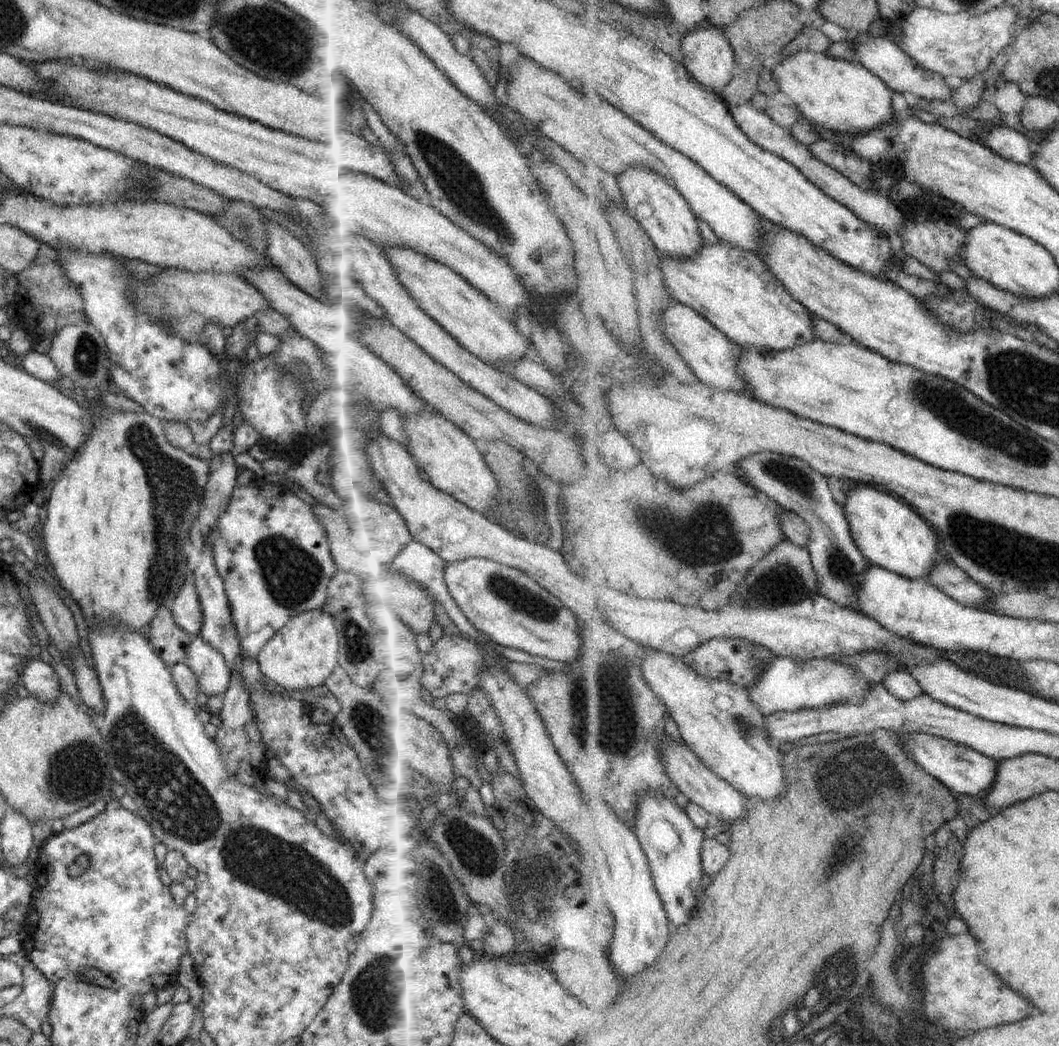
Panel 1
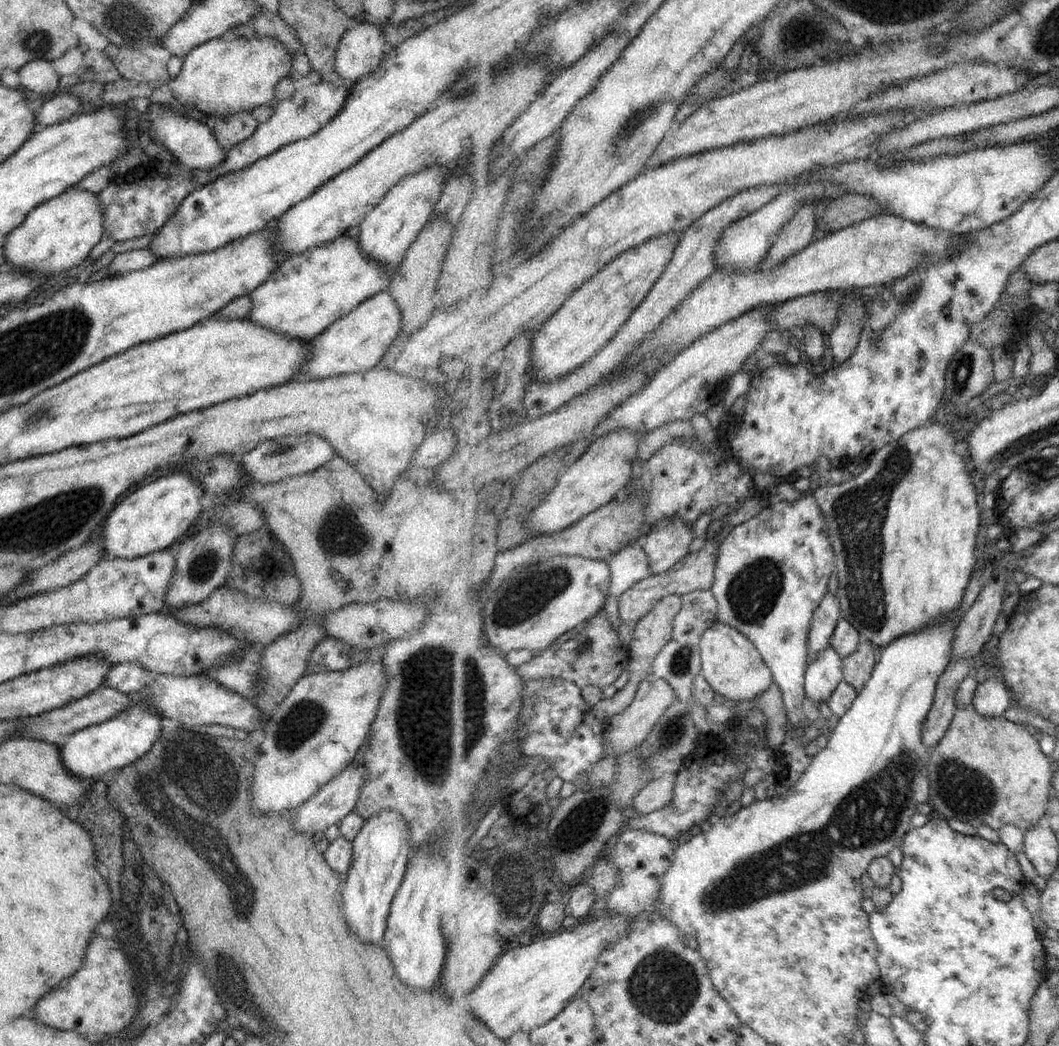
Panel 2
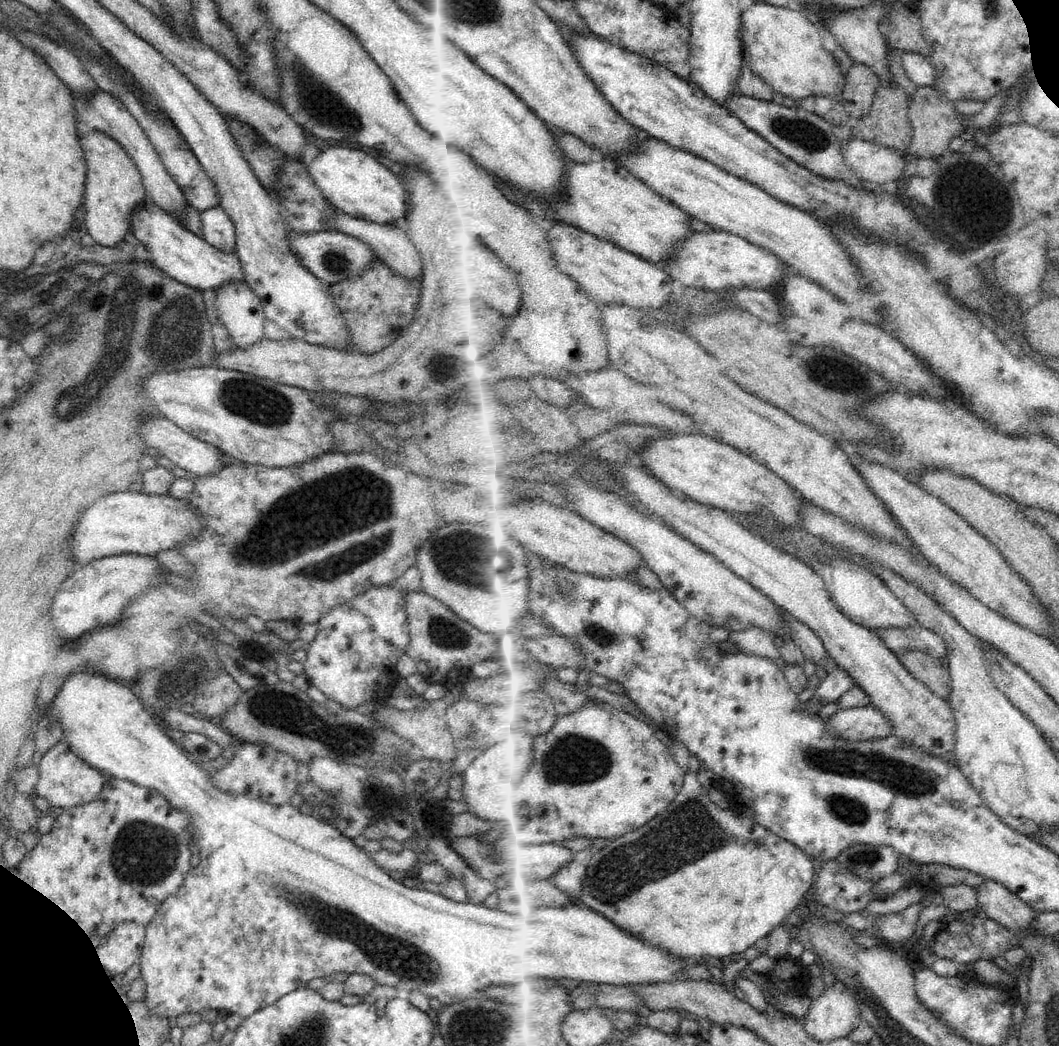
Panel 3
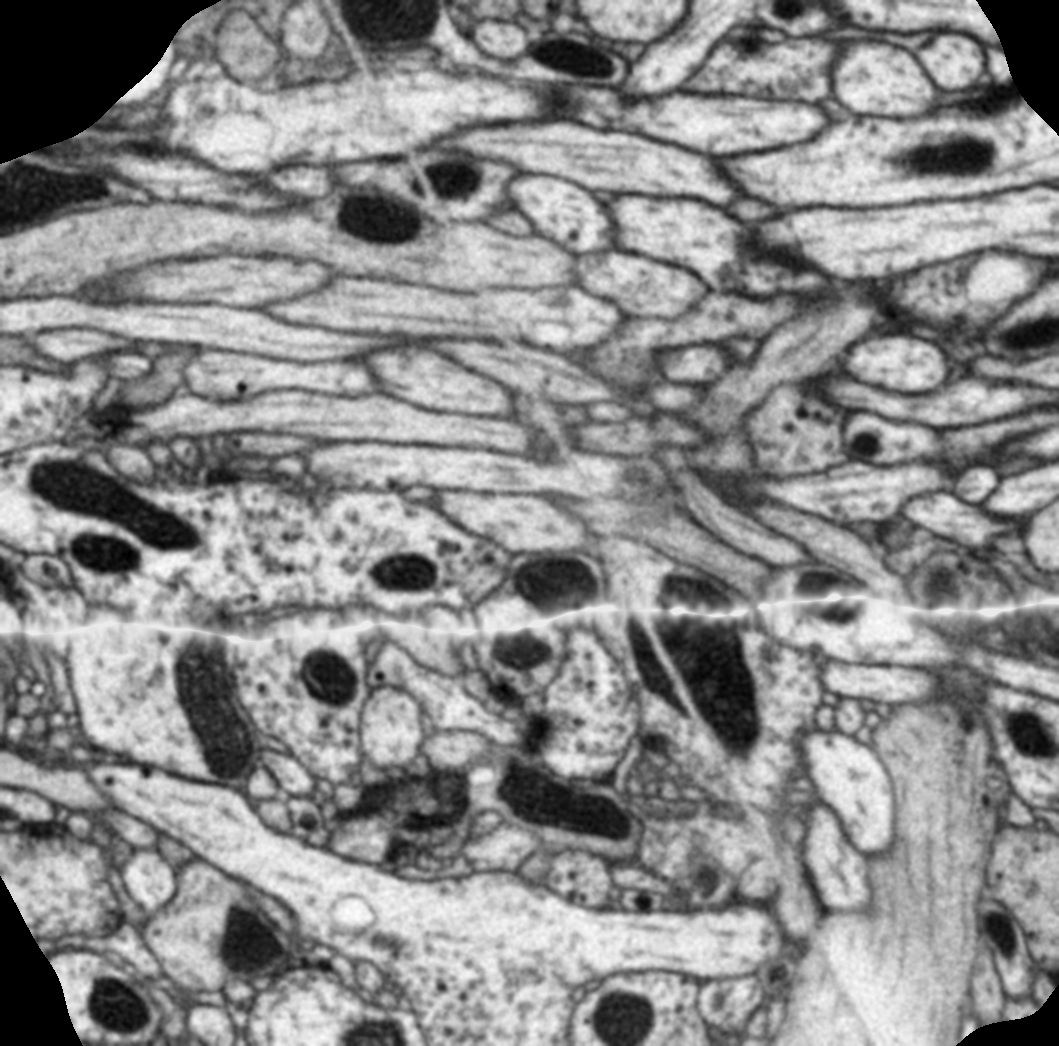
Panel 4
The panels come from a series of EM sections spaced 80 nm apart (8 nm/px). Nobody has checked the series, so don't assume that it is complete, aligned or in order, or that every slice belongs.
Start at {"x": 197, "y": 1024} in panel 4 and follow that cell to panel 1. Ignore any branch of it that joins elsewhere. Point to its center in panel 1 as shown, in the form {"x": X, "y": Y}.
{"x": 14, "y": 833}

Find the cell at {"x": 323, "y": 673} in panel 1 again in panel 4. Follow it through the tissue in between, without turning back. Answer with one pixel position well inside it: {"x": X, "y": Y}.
{"x": 390, "y": 732}

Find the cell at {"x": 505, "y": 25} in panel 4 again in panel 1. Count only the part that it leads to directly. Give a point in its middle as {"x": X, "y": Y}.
{"x": 708, "y": 56}

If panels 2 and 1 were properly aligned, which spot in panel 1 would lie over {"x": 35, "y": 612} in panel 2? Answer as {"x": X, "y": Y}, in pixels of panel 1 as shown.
{"x": 1008, "y": 636}

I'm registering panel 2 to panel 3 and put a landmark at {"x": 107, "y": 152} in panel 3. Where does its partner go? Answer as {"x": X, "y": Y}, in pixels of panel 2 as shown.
{"x": 7, "y": 762}

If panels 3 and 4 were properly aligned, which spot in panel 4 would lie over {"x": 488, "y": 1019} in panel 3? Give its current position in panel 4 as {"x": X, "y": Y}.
{"x": 249, "y": 930}

